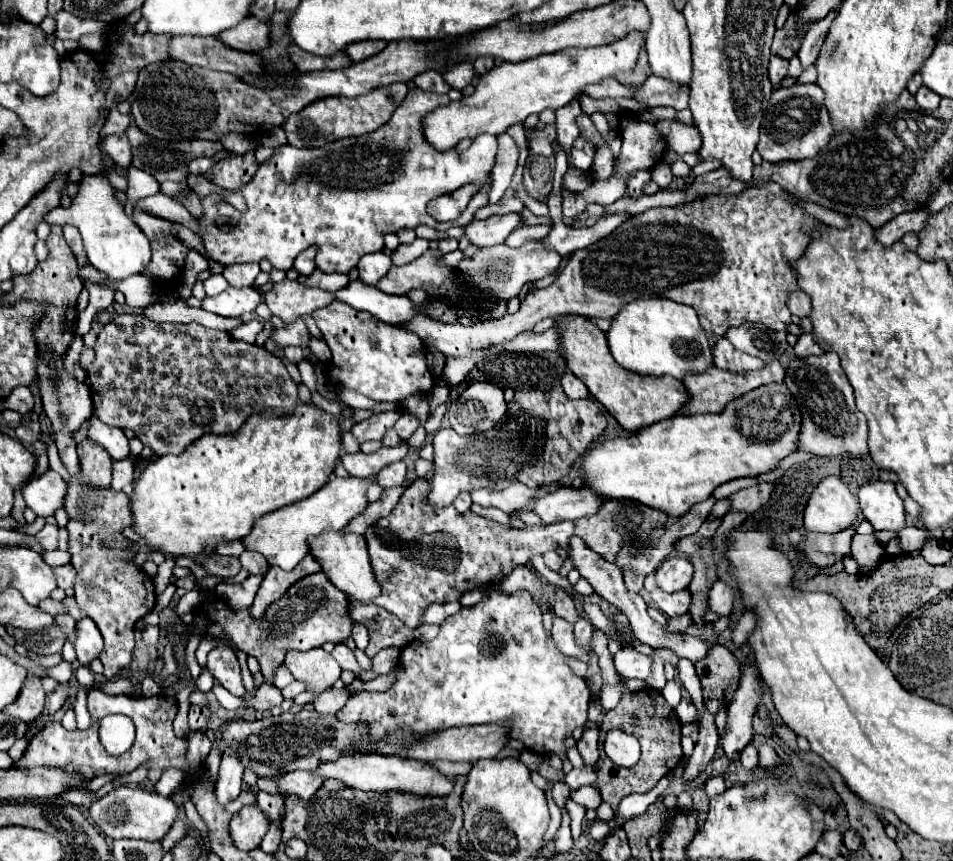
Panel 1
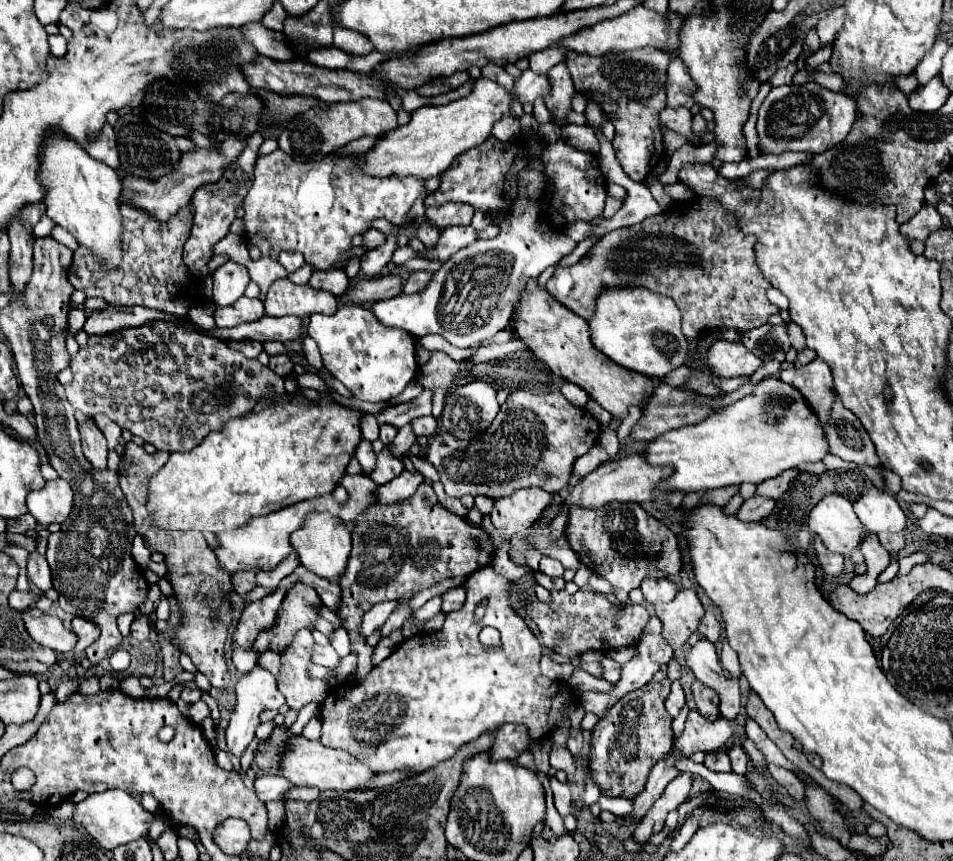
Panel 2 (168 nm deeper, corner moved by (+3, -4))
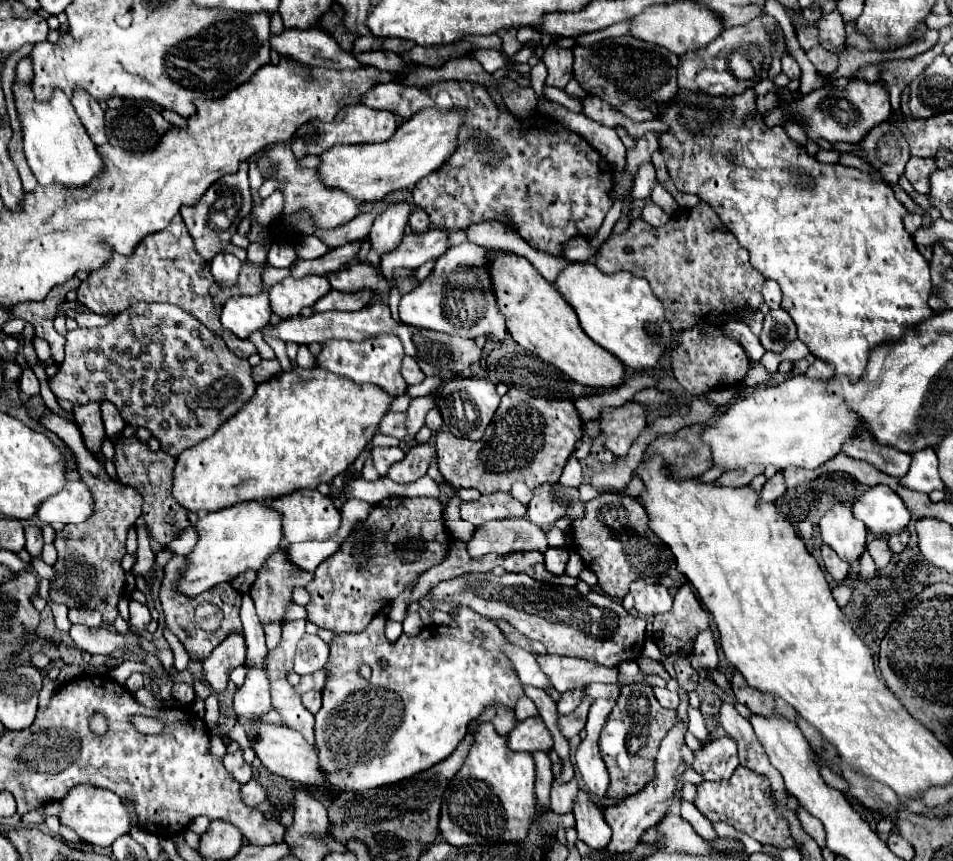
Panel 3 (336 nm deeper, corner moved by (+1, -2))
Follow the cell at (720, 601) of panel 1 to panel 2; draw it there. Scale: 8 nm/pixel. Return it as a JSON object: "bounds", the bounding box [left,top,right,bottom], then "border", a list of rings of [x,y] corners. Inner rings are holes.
{"bounds":[699,608,721,644],"border":[[[709,608],[705,612],[705,618],[701,620],[701,626],[699,626],[699,632],[703,638],[707,638],[711,644],[717,644],[719,636],[721,636],[721,626],[717,622],[717,610],[715,608]]]}

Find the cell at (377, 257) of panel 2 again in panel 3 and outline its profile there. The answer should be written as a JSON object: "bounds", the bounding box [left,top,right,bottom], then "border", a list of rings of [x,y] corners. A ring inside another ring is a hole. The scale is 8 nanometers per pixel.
{"bounds":[369,202,409,256],"border":[[[397,202],[385,208],[385,212],[375,220],[371,234],[369,234],[369,242],[371,248],[383,256],[387,252],[393,252],[401,240],[403,240],[403,230],[407,226],[409,220],[409,204],[407,202]]]}

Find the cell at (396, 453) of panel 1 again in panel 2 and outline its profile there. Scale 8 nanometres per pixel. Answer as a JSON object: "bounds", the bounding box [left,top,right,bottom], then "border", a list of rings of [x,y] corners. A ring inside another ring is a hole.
{"bounds":[393,424,415,458],"border":[[[407,424],[407,426],[403,426],[403,428],[399,428],[399,432],[397,432],[397,436],[395,436],[395,440],[393,440],[393,446],[395,446],[395,452],[393,452],[393,456],[397,456],[397,458],[401,458],[411,446],[413,446],[413,442],[415,442],[415,434],[413,434],[413,428],[411,428],[411,424]]]}

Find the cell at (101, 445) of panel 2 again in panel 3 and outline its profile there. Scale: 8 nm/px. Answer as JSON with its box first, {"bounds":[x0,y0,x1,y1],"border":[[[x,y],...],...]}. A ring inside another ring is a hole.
{"bounds":[75,402,105,454],"border":[[[89,402],[83,406],[75,406],[75,422],[83,434],[85,446],[89,452],[99,454],[101,452],[101,444],[105,440],[105,428],[103,428],[103,420],[101,420],[101,410],[97,402]]]}

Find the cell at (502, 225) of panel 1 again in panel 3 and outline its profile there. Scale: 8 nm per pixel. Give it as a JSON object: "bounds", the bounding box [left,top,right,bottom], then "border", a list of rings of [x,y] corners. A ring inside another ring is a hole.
{"bounds":[381,228,449,321],"border":[[[431,228],[425,234],[409,234],[403,238],[403,242],[397,246],[397,250],[381,256],[381,272],[392,284],[388,305],[392,317],[400,321],[398,306],[401,292],[396,287],[393,279],[394,270],[397,268],[419,268],[421,264],[429,260],[439,260],[443,252],[447,252],[449,246],[449,232],[443,228]]]}

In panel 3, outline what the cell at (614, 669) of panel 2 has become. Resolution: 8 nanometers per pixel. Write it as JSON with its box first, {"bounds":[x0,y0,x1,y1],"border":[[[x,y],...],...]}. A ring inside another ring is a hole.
{"bounds":[537,654,619,692],"border":[[[539,654],[537,662],[539,662],[541,670],[551,678],[555,690],[559,690],[559,692],[567,692],[571,688],[581,688],[591,682],[617,684],[617,674],[619,674],[617,668],[605,668],[591,660]]]}

